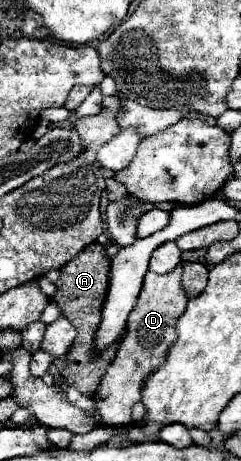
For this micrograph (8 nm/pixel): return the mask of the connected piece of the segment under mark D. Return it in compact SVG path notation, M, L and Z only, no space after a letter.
M179 264L173 272L161 276L155 272L147 272L143 290L137 298L137 304L133 312L129 314L127 322L127 334L121 340L117 354L113 362L109 364L105 376L101 378L101 384L91 396L97 404L97 414L105 426L127 426L131 422L131 408L141 398L141 384L145 376L163 364L169 346L175 342L177 332L177 318L185 312L187 306L187 294L181 286L181 272L183 264Z

